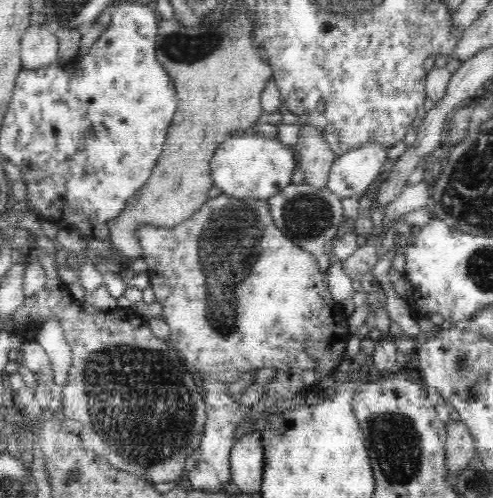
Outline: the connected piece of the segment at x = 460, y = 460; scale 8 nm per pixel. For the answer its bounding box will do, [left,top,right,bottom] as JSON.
[446,421,477,476]

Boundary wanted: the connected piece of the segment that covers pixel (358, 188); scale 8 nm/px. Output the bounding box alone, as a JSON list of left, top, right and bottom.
[326,142,388,199]

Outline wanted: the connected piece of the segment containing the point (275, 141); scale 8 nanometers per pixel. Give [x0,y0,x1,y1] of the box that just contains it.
[210,131,297,200]

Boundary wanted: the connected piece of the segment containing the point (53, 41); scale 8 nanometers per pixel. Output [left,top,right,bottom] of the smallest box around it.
[20,22,58,70]

